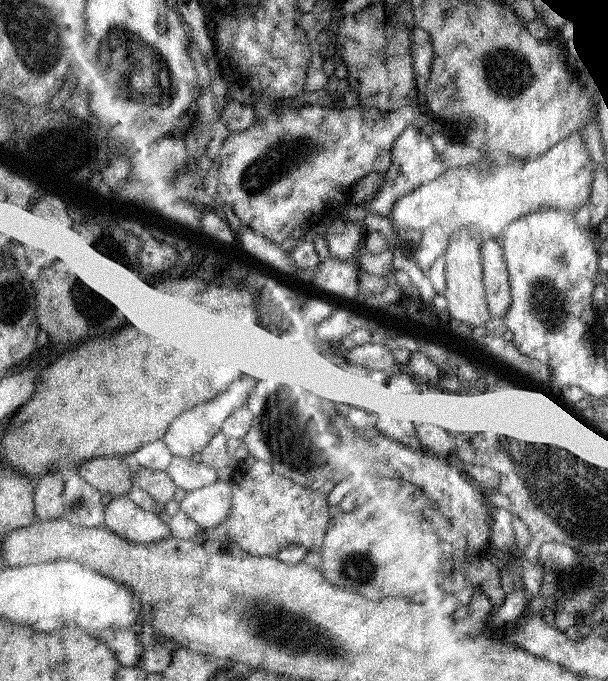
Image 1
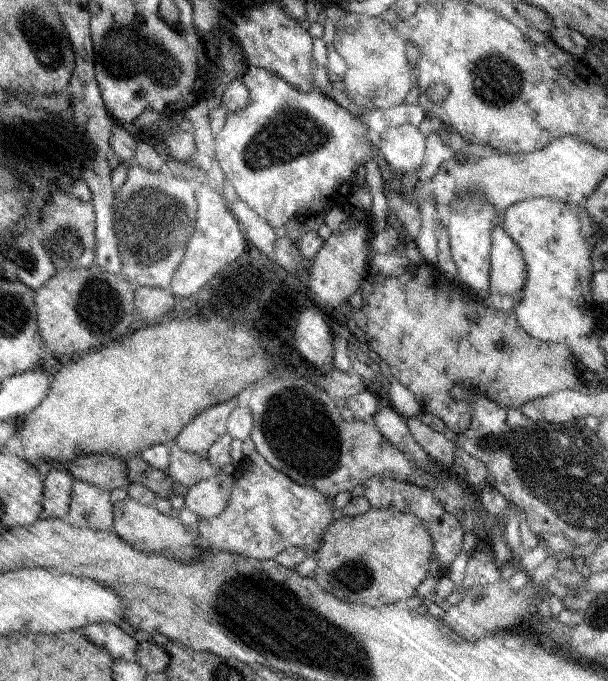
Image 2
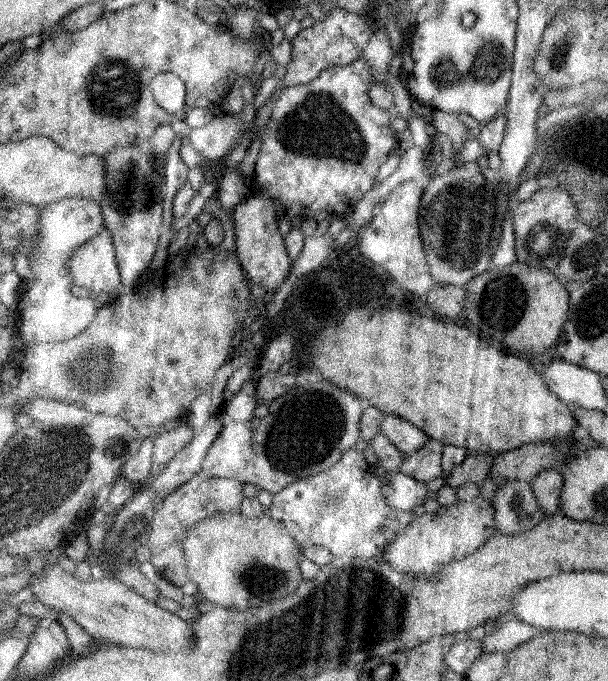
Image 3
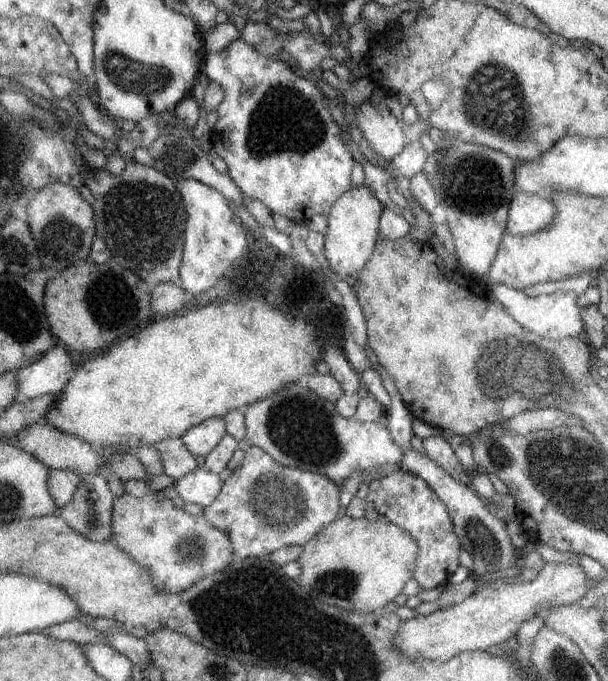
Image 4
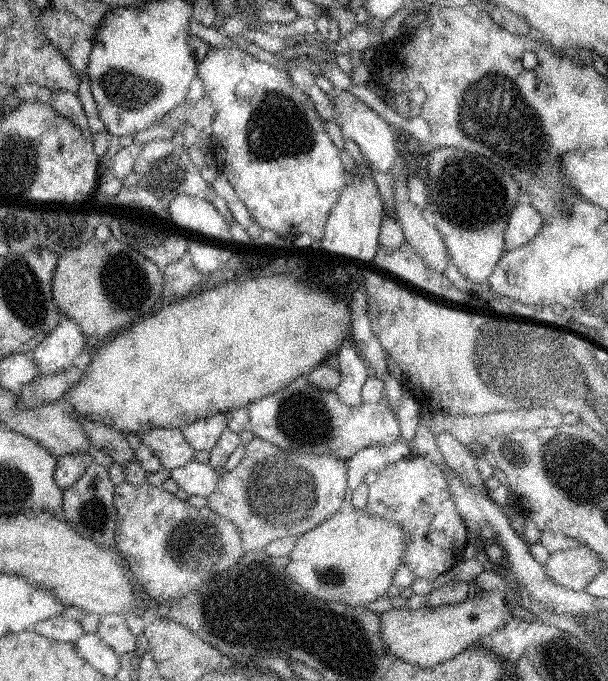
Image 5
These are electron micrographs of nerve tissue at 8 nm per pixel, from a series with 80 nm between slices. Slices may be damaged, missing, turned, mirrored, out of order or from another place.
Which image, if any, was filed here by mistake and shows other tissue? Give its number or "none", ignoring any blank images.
none

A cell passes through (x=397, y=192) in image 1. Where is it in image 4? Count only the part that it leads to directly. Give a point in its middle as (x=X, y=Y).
(x=383, y=133)

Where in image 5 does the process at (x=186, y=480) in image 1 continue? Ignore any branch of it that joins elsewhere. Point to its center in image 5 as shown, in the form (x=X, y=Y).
(x=173, y=449)

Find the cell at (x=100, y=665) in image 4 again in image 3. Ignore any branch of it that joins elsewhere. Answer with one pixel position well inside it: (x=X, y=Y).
(x=482, y=674)

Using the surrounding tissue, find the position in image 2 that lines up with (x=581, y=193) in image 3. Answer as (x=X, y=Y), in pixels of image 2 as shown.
(x=26, y=193)

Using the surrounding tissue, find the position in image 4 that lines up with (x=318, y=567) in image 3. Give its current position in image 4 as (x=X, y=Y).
(x=289, y=567)

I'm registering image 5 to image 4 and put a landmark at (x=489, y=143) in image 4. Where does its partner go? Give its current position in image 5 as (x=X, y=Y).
(x=486, y=154)

